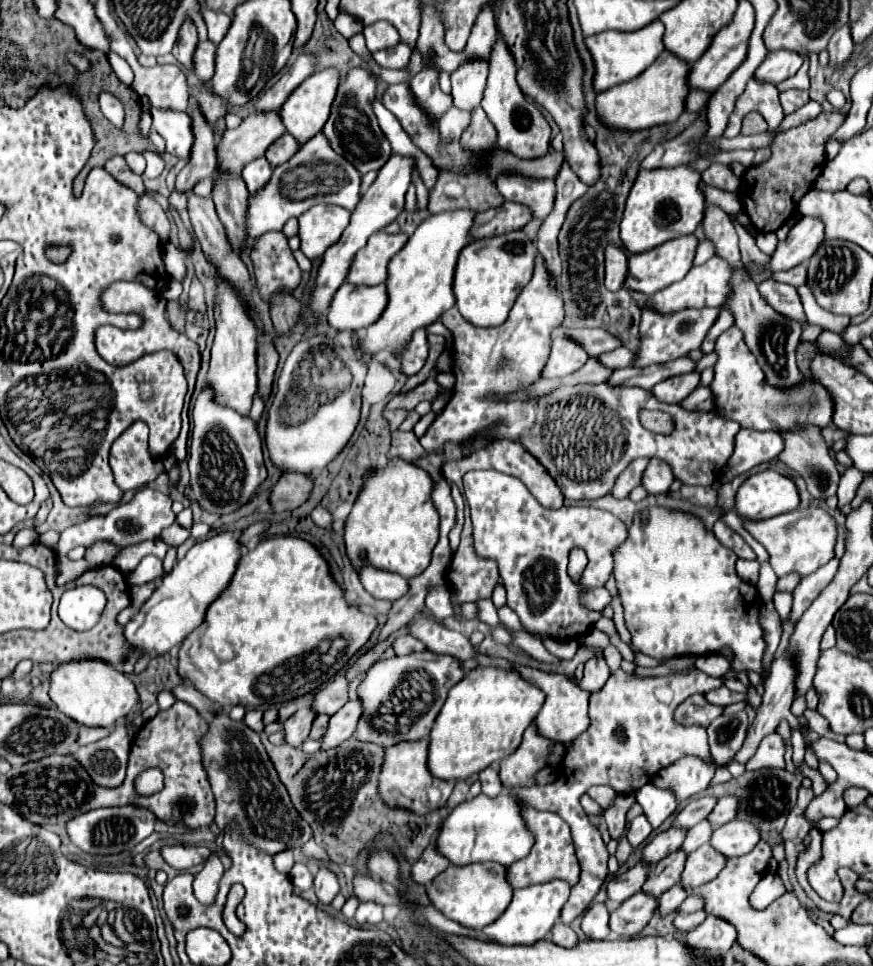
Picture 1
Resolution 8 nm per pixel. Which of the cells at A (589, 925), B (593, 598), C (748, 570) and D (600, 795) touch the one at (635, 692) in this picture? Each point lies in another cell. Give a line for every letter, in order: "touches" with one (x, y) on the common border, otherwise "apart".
A: touches (588, 908)
B: apart
C: apart
D: touches (604, 785)

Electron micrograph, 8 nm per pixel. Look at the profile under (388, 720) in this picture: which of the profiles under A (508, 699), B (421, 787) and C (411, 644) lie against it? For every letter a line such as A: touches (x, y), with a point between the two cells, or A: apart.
A: touches (444, 702)
B: touches (405, 740)
C: touches (411, 653)

